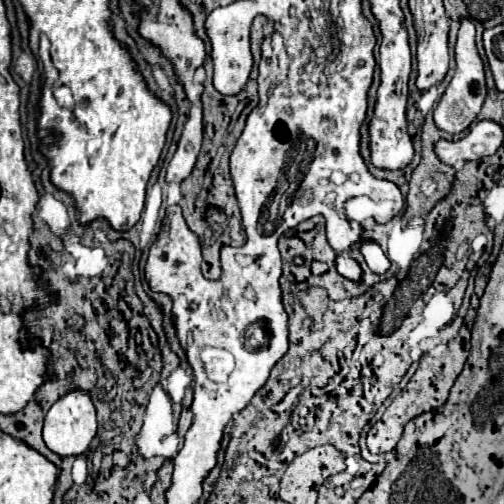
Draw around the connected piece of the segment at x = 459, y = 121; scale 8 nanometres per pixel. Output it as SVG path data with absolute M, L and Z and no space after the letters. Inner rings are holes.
M463 20L463 24L461 24L457 48L455 48L455 60L457 60L457 68L455 68L453 80L449 82L445 94L441 96L441 102L436 105L432 112L436 126L443 131L451 132L451 134L459 134L465 128L469 128L469 124L481 112L485 92L487 92L485 66L483 66L483 60L477 52L477 46L475 46L475 26L471 20Z

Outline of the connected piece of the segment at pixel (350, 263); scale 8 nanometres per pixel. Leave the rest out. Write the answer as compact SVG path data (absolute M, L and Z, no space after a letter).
M339 254L339 258L336 259L336 270L341 276L345 276L349 280L355 280L355 282L361 278L361 268L351 257L344 257Z

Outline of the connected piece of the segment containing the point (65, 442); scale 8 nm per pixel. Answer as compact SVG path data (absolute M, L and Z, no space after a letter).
M71 392L57 400L45 416L43 438L49 450L59 456L81 456L89 450L93 438L97 434L96 409L87 392Z

